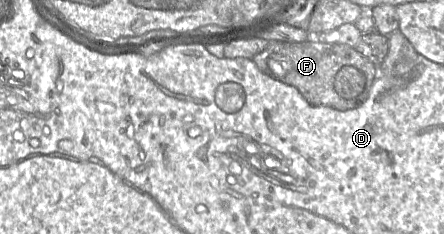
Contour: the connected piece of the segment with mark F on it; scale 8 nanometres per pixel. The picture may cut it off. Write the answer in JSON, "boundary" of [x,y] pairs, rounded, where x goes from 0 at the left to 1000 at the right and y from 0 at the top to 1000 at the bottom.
{"boundary":[[[712,162],[682,179],[608,175],[601,209],[568,256],[588,308],[669,376],[698,444],[764,474],[818,449],[851,321],[851,286],[802,205],[779,188],[725,184]]]}

